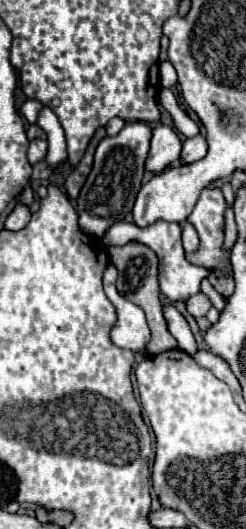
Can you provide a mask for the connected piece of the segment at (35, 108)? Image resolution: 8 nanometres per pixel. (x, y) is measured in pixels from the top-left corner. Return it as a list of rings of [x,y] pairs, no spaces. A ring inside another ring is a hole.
[[[29,99],[29,101],[25,101],[25,105],[21,107],[21,113],[23,113],[23,117],[25,117],[29,123],[35,123],[41,107],[43,107],[43,105],[41,105],[39,101],[31,101],[31,99]]]

